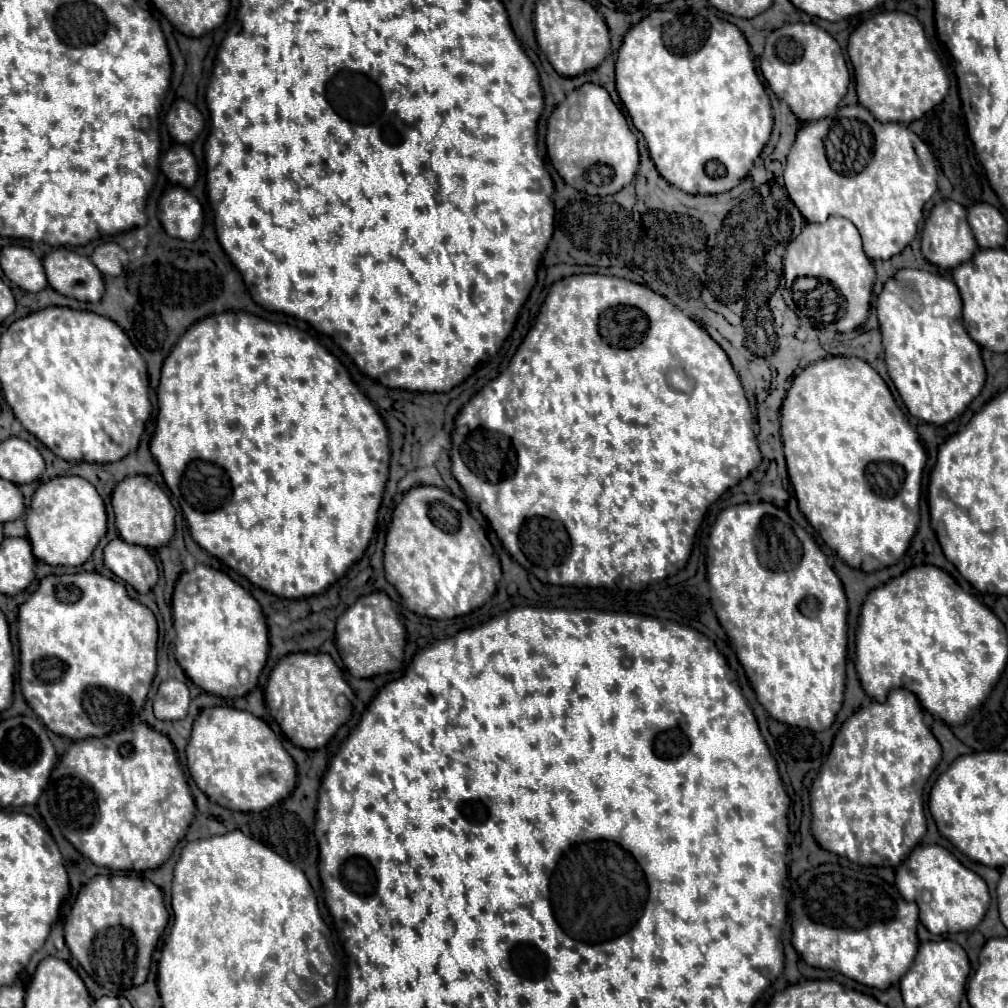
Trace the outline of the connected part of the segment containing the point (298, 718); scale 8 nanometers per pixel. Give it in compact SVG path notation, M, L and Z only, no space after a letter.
M290 653L278 661L266 683L266 705L286 737L302 749L320 749L351 716L352 704L347 697L354 691L344 681L340 669L328 653Z

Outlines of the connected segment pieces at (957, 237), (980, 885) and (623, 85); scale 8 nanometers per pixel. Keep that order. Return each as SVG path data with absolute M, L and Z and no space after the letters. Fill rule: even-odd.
M956 201L938 203L924 219L920 236L921 252L924 253L924 257L930 263L944 267L944 269L954 269L956 265L968 261L974 255L974 251L978 249L976 239L974 239L970 227L968 227L968 221L966 221L966 209Z
M940 845L914 847L912 855L908 855L900 867L896 867L896 887L904 899L918 905L920 921L934 935L974 929L990 905L990 893L984 879L972 869L964 867L948 849Z
M652 11L636 23L626 33L618 51L616 89L634 127L644 135L658 173L678 189L692 195L724 193L736 187L754 167L754 161L770 139L772 105L756 75L750 45L736 25L716 17L714 13L702 17L692 11ZM708 161L722 163L726 173L722 177L710 177L706 173Z

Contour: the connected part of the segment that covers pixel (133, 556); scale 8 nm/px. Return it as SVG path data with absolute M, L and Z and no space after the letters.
M120 537L104 547L104 565L138 593L148 593L158 581L158 567L148 549L124 543Z

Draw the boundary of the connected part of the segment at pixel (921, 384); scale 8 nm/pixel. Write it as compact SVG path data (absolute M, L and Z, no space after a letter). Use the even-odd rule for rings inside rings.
M900 269L892 279L884 283L882 293L878 295L878 321L880 321L880 333L884 341L886 351L886 367L890 373L890 379L894 381L904 405L908 411L934 425L944 425L958 417L968 403L980 393L984 385L984 363L982 363L982 351L978 343L972 341L968 331L964 331L962 325L962 299L960 291L956 291L956 283L952 279L946 279L942 275L922 271L922 269ZM902 283L912 283L918 297L920 297L920 309L914 311L906 299L902 297Z

